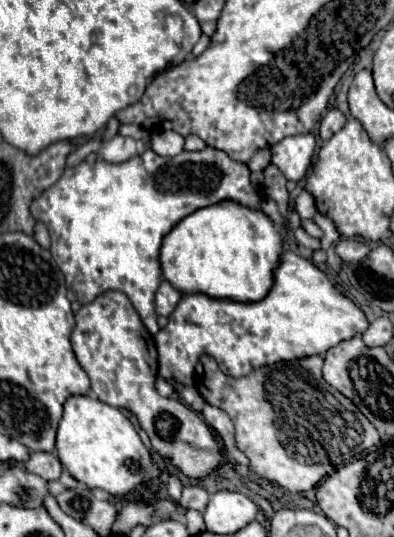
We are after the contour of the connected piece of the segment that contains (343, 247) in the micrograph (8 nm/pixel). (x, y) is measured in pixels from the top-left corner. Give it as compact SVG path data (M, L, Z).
M338 240L334 250L344 262L358 262L368 256L370 246L364 242L358 242L358 240Z

